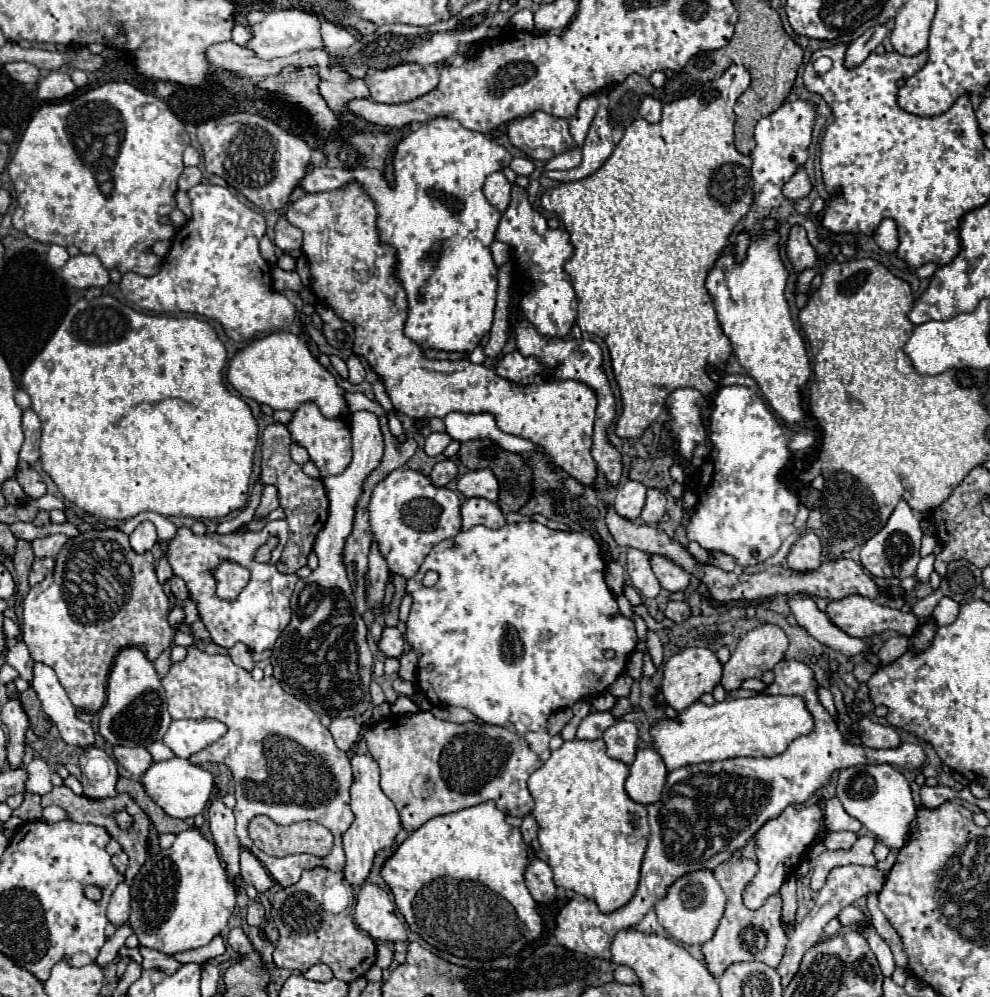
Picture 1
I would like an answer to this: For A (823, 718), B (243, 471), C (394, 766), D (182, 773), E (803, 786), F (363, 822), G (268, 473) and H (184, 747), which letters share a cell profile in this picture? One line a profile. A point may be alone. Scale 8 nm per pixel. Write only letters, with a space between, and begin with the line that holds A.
A E
B
C
D
F
G
H

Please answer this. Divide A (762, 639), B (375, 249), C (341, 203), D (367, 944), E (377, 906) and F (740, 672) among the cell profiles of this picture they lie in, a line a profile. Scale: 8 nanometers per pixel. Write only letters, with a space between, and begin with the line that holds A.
A F
B C
D
E

